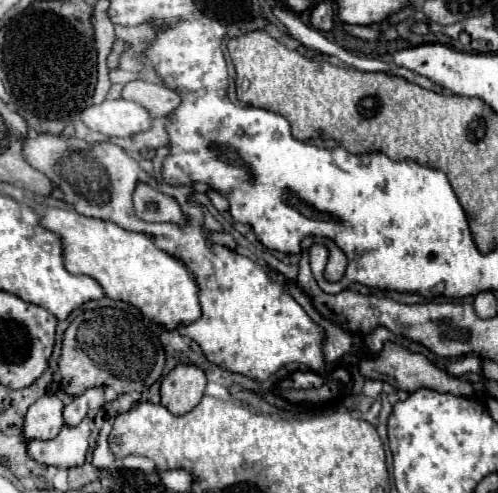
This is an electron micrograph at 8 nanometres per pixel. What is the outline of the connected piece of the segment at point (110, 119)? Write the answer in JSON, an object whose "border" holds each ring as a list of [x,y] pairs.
{"border":[[[103,100],[101,104],[87,106],[81,120],[91,130],[105,136],[133,136],[151,128],[149,112],[129,100]]]}

